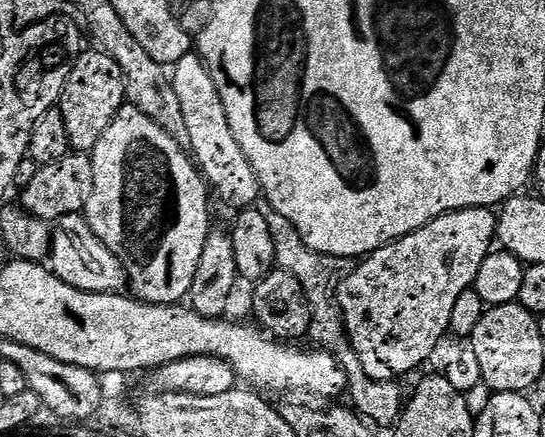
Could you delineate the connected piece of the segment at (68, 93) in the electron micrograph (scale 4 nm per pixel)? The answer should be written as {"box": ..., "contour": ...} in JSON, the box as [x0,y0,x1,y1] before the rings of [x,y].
{"box":[58,51,126,154],"contour":[[[81,51],[76,60],[76,65],[70,70],[70,78],[63,81],[58,101],[62,118],[66,118],[66,134],[70,134],[73,149],[85,154],[91,153],[92,148],[98,146],[98,138],[102,138],[102,134],[106,134],[106,126],[110,126],[110,122],[114,122],[114,118],[126,104],[124,75],[118,66],[118,62],[114,62],[114,58],[110,58],[102,51],[91,51]]]}

